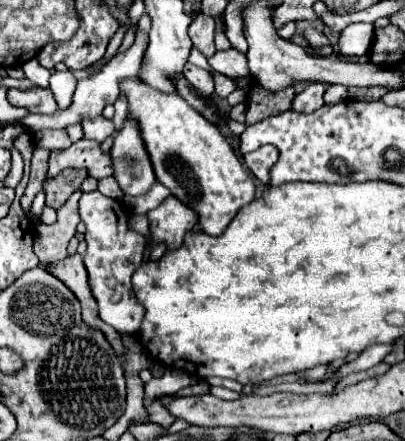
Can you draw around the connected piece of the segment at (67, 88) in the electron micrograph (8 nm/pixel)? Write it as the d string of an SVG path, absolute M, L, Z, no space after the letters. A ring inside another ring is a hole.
M70 70L52 74L52 78L50 78L50 90L54 92L54 98L56 98L56 104L58 104L60 110L62 108L66 110L72 104L74 88L76 88L76 78L72 76Z

